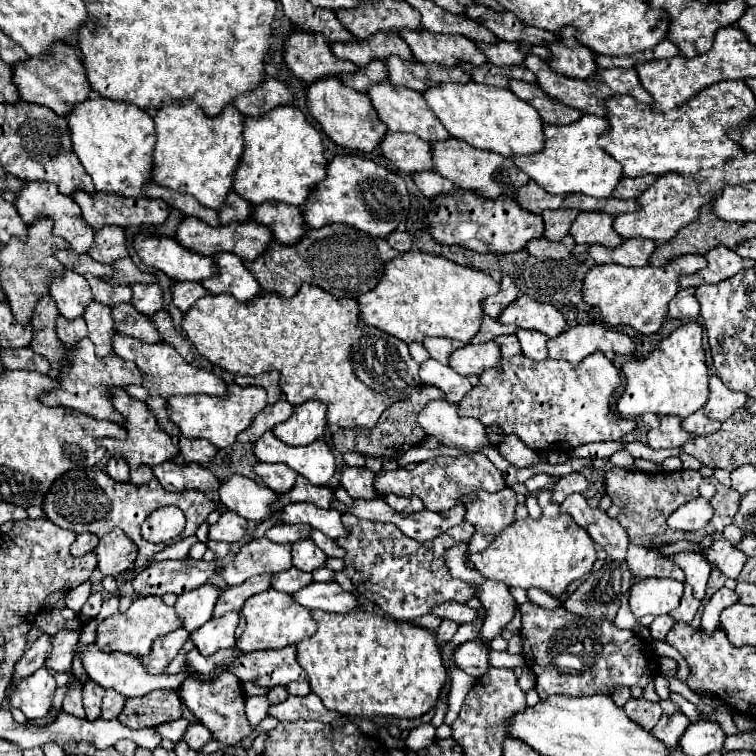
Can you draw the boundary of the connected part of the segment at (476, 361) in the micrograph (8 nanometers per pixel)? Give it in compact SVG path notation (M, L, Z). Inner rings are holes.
M479 343L479 345L465 345L463 349L457 349L451 353L449 367L457 371L459 375L481 375L485 369L495 367L501 359L501 351L497 343Z

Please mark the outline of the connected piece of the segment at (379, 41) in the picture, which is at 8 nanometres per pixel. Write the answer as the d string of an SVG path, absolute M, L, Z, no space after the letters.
M373 33L367 39L331 43L331 51L335 53L335 57L351 61L355 65L367 65L371 59L385 59L391 53L405 61L413 59L407 43L395 33Z

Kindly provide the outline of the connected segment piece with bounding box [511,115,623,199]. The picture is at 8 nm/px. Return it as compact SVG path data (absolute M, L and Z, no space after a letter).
M581 115L575 123L569 125L543 125L545 147L539 153L531 153L529 157L511 157L523 173L527 173L539 187L553 195L565 193L579 193L589 197L611 197L615 185L623 177L623 167L611 159L603 149L599 149L597 139L607 129L605 117L595 115Z

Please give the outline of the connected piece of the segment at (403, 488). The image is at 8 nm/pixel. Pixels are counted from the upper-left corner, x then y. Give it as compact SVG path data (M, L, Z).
M467 453L461 457L435 457L419 463L413 471L395 469L395 471L379 471L375 475L375 491L377 495L419 495L427 509L431 511L445 511L453 505L459 505L459 497L467 495L477 489L485 491L499 491L505 487L503 473L481 453Z

